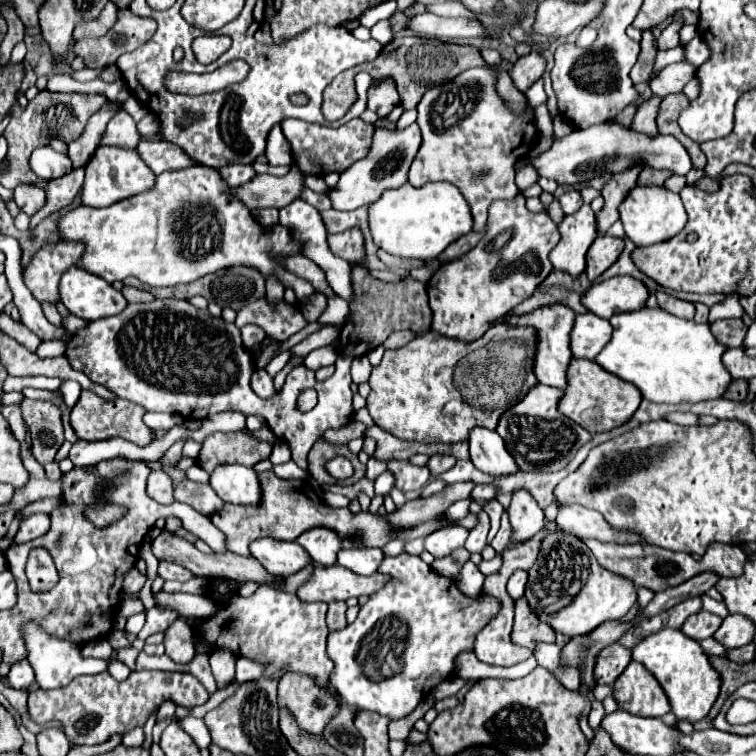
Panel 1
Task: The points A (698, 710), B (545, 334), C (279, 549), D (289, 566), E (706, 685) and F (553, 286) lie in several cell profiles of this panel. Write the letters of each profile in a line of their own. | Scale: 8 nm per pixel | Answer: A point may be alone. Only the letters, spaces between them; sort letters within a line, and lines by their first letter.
A E
B
C D
F

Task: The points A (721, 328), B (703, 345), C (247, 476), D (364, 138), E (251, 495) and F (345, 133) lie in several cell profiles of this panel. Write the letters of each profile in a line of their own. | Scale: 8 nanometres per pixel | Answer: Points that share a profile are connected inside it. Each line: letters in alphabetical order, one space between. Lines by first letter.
A
B
C E
D F

